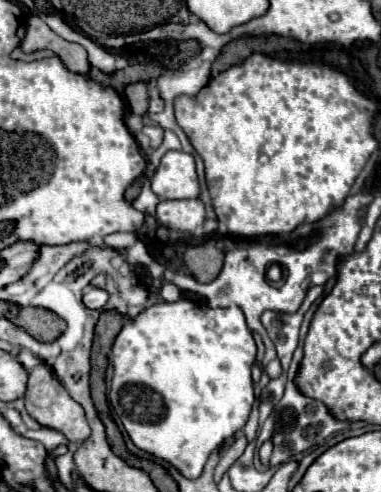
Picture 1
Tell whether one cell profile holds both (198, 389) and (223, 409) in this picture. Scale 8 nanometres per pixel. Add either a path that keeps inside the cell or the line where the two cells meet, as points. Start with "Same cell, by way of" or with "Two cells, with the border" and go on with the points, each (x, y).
Same cell, by way of (209, 398)

